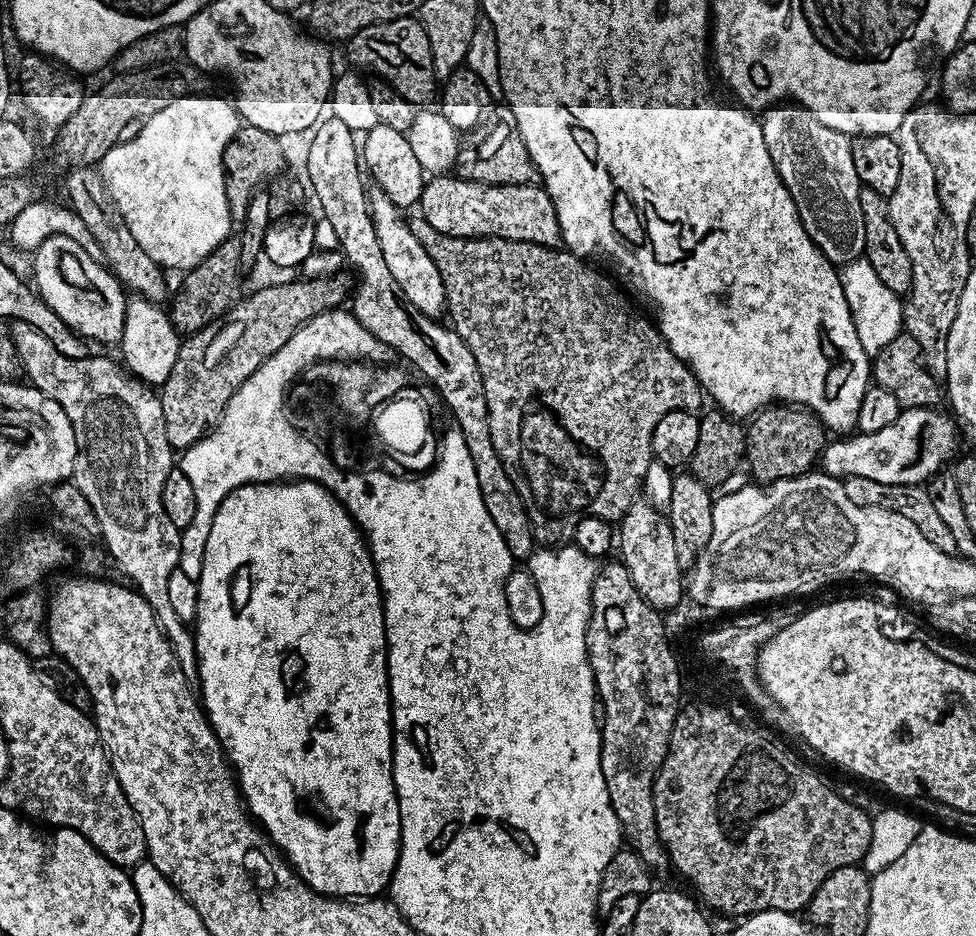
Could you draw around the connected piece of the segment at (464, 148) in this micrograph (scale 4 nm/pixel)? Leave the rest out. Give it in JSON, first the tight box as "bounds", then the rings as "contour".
{"bounds":[455,110,537,186],"contour":[[[504,110],[501,116],[491,116],[467,133],[466,139],[461,143],[460,153],[456,155],[455,175],[483,184],[514,186],[537,183],[536,167],[530,158],[530,150],[526,150],[526,142],[522,142],[522,134],[512,111]]]}

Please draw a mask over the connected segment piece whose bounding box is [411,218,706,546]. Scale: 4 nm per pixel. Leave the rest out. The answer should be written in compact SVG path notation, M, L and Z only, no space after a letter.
M423 218L411 221L413 234L420 239L426 254L438 266L438 274L442 274L442 282L446 290L447 315L452 315L451 327L466 342L470 354L478 362L478 370L482 374L486 406L488 407L488 421L490 422L490 442L494 442L494 450L498 450L502 466L506 474L510 474L510 482L514 482L516 493L528 511L532 523L532 533L540 546L564 546L569 543L582 516L589 515L591 504L596 504L604 496L604 487L612 491L612 504L620 508L621 513L630 510L632 504L637 503L642 492L642 481L646 470L654 462L652 454L652 439L654 426L666 418L674 410L699 413L706 404L706 393L696 380L696 375L679 358L672 353L667 342L660 337L660 330L651 319L639 316L628 305L628 300L599 272L591 268L591 263L581 257L572 255L560 248L547 248L534 242L521 240L503 240L493 236L482 236L475 240L458 238L438 234L434 226L430 226Z

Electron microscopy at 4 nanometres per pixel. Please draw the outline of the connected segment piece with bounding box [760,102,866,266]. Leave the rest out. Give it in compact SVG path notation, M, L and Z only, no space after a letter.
M784 102L767 109L763 113L760 125L766 138L766 150L770 150L770 158L774 158L774 166L782 182L786 190L790 190L790 198L794 198L798 218L802 218L802 226L806 226L806 234L810 234L818 250L822 250L824 257L837 266L861 259L866 246L866 221L862 218L862 185L858 178L858 170L854 170L850 137L844 132L830 130L830 126L822 126L822 122L818 122L818 118L814 118L810 110L800 107L795 102Z

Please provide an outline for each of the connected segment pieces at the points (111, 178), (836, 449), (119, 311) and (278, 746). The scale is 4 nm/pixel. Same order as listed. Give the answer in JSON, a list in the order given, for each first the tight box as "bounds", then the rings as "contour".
[{"bounds":[98,94,242,270],"contour":[[[197,94],[170,102],[166,110],[158,110],[158,114],[139,125],[140,133],[133,140],[125,139],[114,145],[98,165],[112,201],[122,218],[126,218],[126,226],[130,226],[130,234],[134,234],[138,246],[142,246],[142,250],[165,270],[198,266],[215,245],[229,239],[228,231],[234,228],[226,202],[224,151],[236,137],[242,121],[229,101],[227,104],[222,97],[212,95]]]},{"bounds":[819,408,958,486],"contour":[[[906,408],[890,426],[877,432],[860,432],[847,438],[825,443],[819,467],[828,476],[837,478],[874,478],[890,486],[927,485],[928,481],[945,467],[956,452],[958,424],[951,415],[943,416],[931,408]]]},{"bounds":[31,236,126,346],"contour":[[[64,236],[46,238],[31,258],[32,272],[36,275],[34,287],[62,322],[89,341],[109,340],[113,346],[120,344],[126,318],[126,294],[104,264],[94,262],[74,240]]]},{"bounds":[194,480,400,898],"contour":[[[289,480],[287,482],[273,482],[270,484],[243,484],[235,488],[218,506],[212,519],[210,536],[204,543],[204,554],[199,561],[200,578],[197,583],[197,614],[194,621],[194,639],[196,641],[196,658],[198,661],[198,692],[202,697],[202,707],[208,717],[209,724],[216,731],[217,738],[224,745],[224,754],[228,763],[234,769],[237,784],[244,798],[244,803],[251,815],[266,829],[271,841],[280,849],[289,864],[296,870],[296,875],[304,880],[315,892],[324,896],[337,898],[376,898],[380,892],[392,883],[392,875],[400,857],[400,811],[396,787],[392,777],[392,698],[388,694],[388,635],[384,629],[384,594],[380,591],[380,579],[376,573],[376,564],[368,550],[365,533],[361,532],[356,520],[344,508],[343,502],[332,495],[327,488],[314,483],[313,480]]]}]

